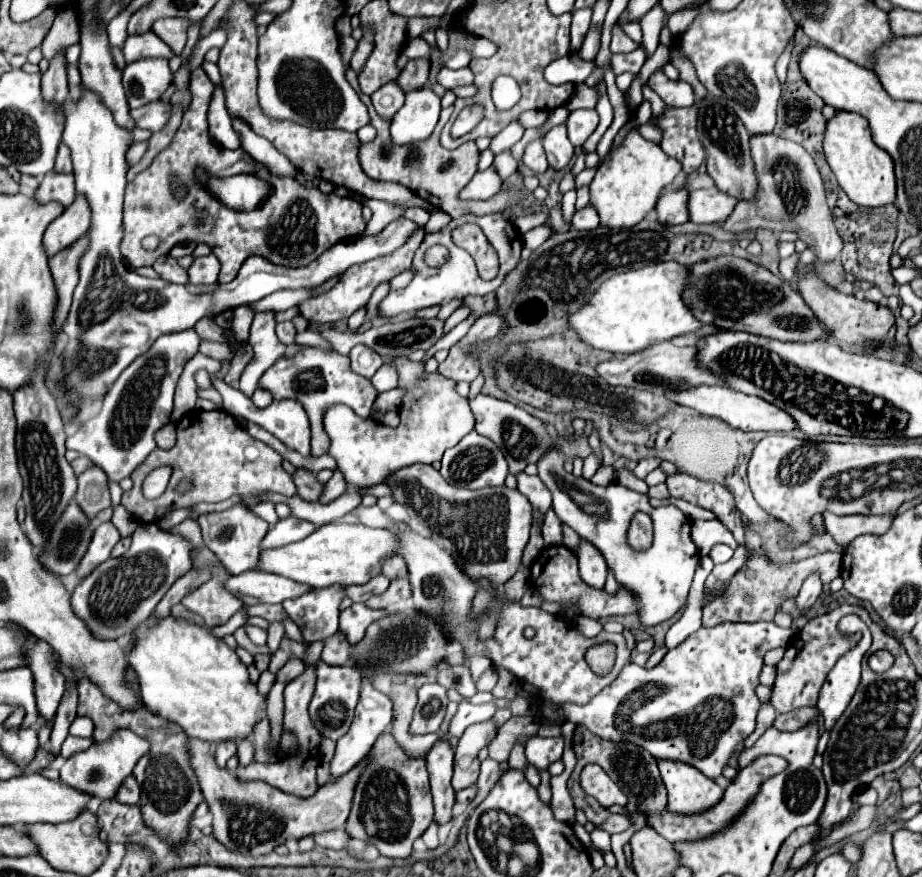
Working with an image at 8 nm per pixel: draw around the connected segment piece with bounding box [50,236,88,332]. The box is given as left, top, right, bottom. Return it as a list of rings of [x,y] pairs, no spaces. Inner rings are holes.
[[[82,236],[80,240],[76,240],[76,244],[70,244],[68,248],[64,248],[64,252],[58,252],[56,256],[50,258],[50,270],[58,290],[58,308],[54,320],[56,332],[62,330],[62,324],[66,322],[70,312],[72,294],[80,280],[80,274],[76,272],[76,264],[80,262],[80,256],[84,256],[84,248],[88,248],[88,236]]]

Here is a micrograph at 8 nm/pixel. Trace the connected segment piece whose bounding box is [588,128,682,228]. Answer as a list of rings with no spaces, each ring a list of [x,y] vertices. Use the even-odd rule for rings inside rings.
[[[632,128],[622,146],[612,152],[610,162],[596,170],[596,176],[588,186],[590,204],[596,208],[600,216],[600,226],[632,228],[634,224],[638,224],[648,212],[654,210],[660,190],[668,186],[680,170],[682,166],[678,160],[666,156],[658,144],[644,140]]]

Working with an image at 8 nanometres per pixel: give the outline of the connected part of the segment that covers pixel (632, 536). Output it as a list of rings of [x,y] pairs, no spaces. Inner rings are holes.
[[[636,512],[636,516],[632,516],[628,528],[628,544],[636,550],[644,550],[652,546],[652,520],[648,514]]]

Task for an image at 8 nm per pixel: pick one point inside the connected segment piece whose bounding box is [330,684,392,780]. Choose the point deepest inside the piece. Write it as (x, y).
(374, 711)

